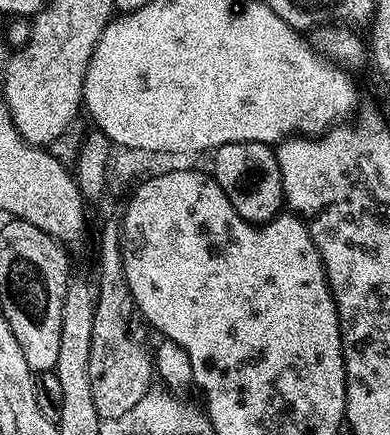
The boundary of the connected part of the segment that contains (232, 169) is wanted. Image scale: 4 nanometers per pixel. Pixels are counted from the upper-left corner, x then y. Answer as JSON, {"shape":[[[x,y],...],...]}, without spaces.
{"shape":[[[257,141],[226,143],[215,149],[211,157],[211,176],[215,177],[222,191],[226,191],[226,199],[230,199],[234,211],[238,211],[242,219],[251,225],[262,225],[278,216],[284,205],[284,192],[273,146]]]}

